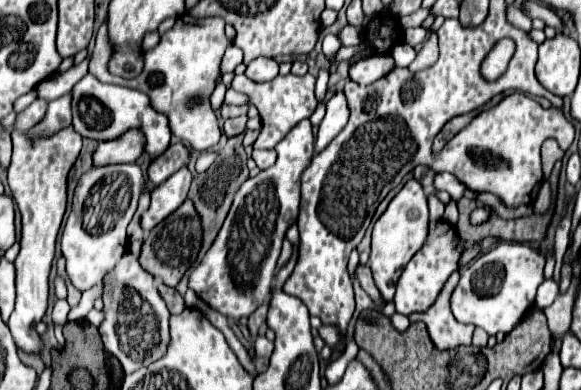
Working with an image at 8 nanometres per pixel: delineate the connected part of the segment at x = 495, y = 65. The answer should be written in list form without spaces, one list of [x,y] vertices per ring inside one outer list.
[[[500,40],[498,46],[492,48],[486,62],[482,62],[482,76],[486,80],[496,80],[506,71],[506,66],[514,54],[514,42],[512,40]]]

